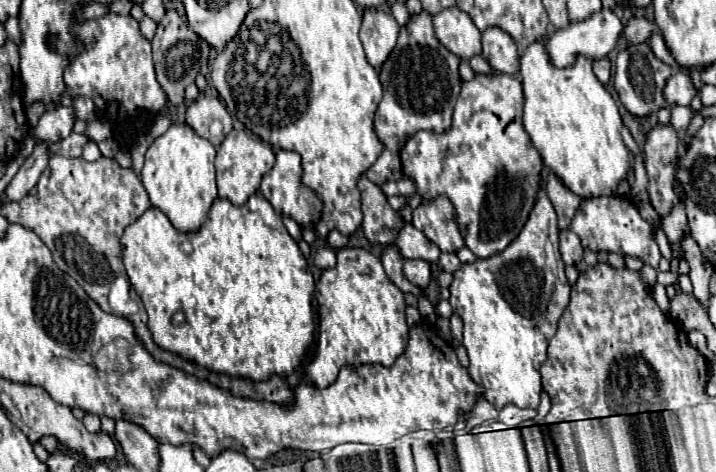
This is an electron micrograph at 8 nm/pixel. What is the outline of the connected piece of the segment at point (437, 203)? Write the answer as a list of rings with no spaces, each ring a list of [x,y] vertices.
[[[446,198],[420,204],[414,210],[412,224],[420,228],[442,252],[458,252],[464,246],[462,234],[452,222],[452,206]]]

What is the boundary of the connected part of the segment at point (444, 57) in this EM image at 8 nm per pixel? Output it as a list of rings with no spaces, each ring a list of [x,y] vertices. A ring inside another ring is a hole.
[[[422,10],[418,16],[412,16],[402,28],[396,48],[380,70],[384,98],[374,116],[374,130],[378,140],[384,144],[384,150],[366,172],[374,184],[380,186],[384,180],[398,180],[402,176],[402,172],[398,172],[398,146],[402,138],[412,136],[418,130],[446,132],[450,128],[452,106],[456,104],[460,92],[458,64],[460,58],[432,38],[432,16],[428,12]]]

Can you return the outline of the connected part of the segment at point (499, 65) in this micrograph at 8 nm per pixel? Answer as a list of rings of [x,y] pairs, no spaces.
[[[488,28],[482,32],[482,58],[496,70],[504,74],[518,72],[518,48],[510,34],[500,28]]]

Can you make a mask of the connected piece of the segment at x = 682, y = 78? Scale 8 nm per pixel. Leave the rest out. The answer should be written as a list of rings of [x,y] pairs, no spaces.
[[[674,72],[664,84],[664,100],[668,106],[688,106],[696,90],[686,72]]]

